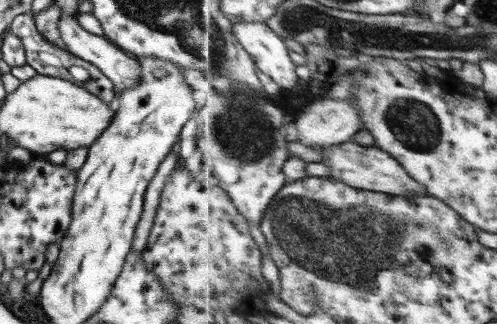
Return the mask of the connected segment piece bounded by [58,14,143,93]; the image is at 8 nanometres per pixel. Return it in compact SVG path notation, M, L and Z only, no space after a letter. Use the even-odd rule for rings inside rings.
M62 14L58 23L58 30L60 31L60 36L62 37L64 44L67 44L68 52L91 62L100 69L102 74L106 75L106 77L113 82L116 93L122 93L125 90L132 88L142 79L142 67L135 56L128 54L105 37L96 36L84 30L77 21L76 14Z

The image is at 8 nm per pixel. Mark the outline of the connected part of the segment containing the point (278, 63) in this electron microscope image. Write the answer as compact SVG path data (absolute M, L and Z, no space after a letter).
M240 22L235 25L236 36L240 42L250 51L255 58L257 66L271 77L280 88L294 88L298 86L300 76L298 76L298 66L290 56L288 44L268 23L262 22Z

